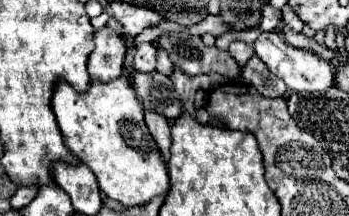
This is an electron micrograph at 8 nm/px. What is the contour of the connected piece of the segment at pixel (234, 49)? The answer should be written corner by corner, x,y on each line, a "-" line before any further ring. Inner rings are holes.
233,41
233,43
229,45
229,53
231,53
231,57
233,57
241,67
255,55
253,47
249,47
249,45
243,43
243,41

